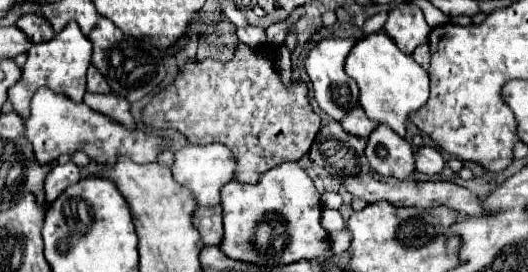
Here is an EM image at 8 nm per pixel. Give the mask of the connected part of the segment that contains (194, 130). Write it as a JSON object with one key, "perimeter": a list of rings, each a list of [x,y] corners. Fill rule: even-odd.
{"perimeter":[[[239,45],[229,63],[211,59],[187,63],[175,83],[155,95],[143,109],[143,123],[149,129],[177,129],[187,137],[187,141],[219,141],[227,145],[237,157],[235,177],[241,183],[257,183],[261,173],[267,173],[287,161],[299,161],[305,153],[309,153],[319,131],[319,115],[307,101],[307,87],[301,81],[295,81],[287,89],[281,83],[279,69],[271,53],[267,49],[251,49],[247,45]]]}

